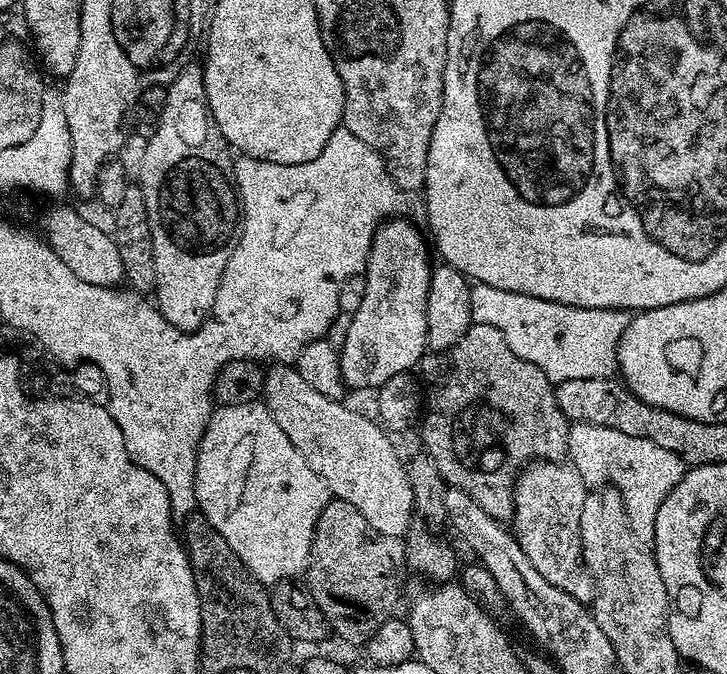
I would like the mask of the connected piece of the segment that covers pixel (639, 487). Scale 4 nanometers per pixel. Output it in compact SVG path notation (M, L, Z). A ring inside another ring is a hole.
M590 422L572 424L568 429L568 451L571 463L575 464L578 474L584 476L585 484L589 486L611 486L619 490L626 515L639 543L648 546L654 538L654 522L658 518L658 510L662 510L662 502L678 486L684 476L686 465L678 458L678 454L670 454L670 450L662 450L658 442L650 442L646 438L633 438L631 434L622 434L622 430L610 430L610 426L594 426Z

